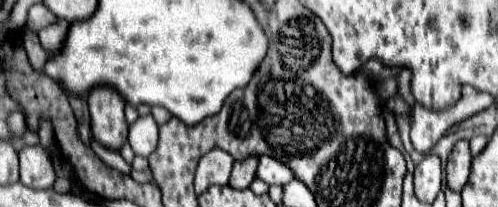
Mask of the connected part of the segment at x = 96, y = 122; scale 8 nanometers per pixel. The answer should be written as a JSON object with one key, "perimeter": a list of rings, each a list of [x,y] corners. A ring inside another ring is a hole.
{"perimeter":[[[96,87],[88,93],[92,137],[106,149],[120,151],[128,141],[124,105],[124,99],[110,87]]]}

